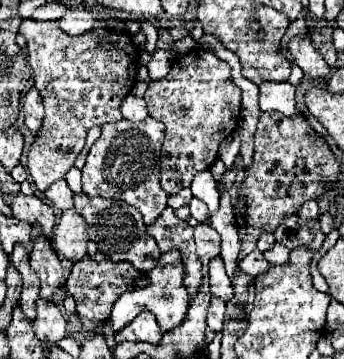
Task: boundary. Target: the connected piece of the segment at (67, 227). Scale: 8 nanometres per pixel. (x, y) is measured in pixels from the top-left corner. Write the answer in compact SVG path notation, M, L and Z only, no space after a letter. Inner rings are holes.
M66 209L60 217L60 223L56 225L52 233L52 247L70 261L80 261L86 255L88 245L88 233L86 233L86 221L76 209Z

